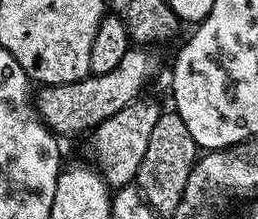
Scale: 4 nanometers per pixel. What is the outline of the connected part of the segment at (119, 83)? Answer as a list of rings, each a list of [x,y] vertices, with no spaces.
[[[130,47],[119,62],[119,67],[107,71],[107,75],[90,75],[75,83],[38,88],[35,93],[38,115],[58,138],[77,137],[85,132],[88,134],[144,94],[141,92],[145,84],[157,73],[157,57],[153,53],[156,52],[149,47]]]

